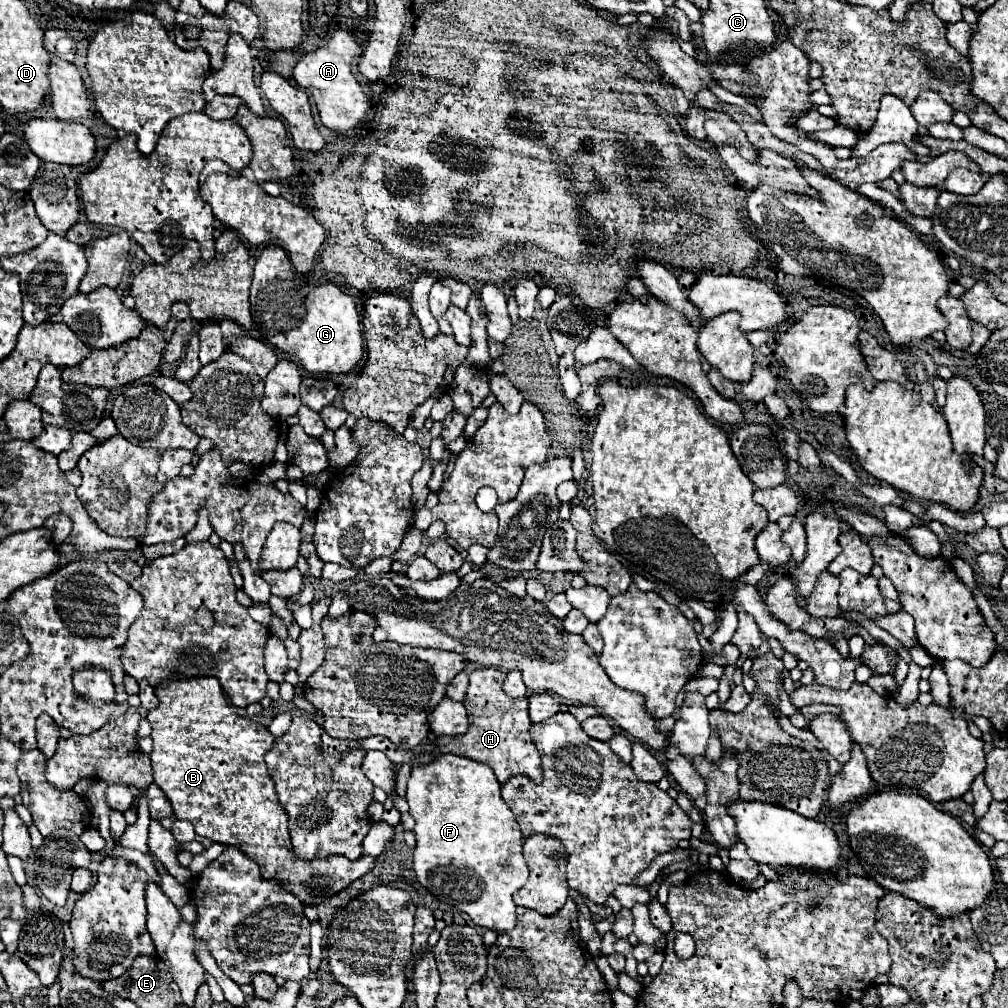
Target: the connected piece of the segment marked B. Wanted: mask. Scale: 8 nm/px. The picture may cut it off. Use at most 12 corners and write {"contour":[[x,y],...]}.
{"contour":[[218,678],[148,712],[154,782],[198,836],[236,846],[302,904],[374,856],[300,860],[264,754]]}

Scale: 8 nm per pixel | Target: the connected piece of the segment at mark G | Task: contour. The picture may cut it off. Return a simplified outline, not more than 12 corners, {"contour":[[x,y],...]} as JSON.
{"contour":[[280,246],[254,264],[262,338],[310,374],[364,356],[362,318],[334,284],[304,282]]}

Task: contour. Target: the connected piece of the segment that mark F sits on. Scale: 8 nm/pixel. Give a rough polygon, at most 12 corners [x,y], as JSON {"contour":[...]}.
{"contour":[[482,762],[412,770],[414,872],[476,926],[516,924],[524,838]]}

